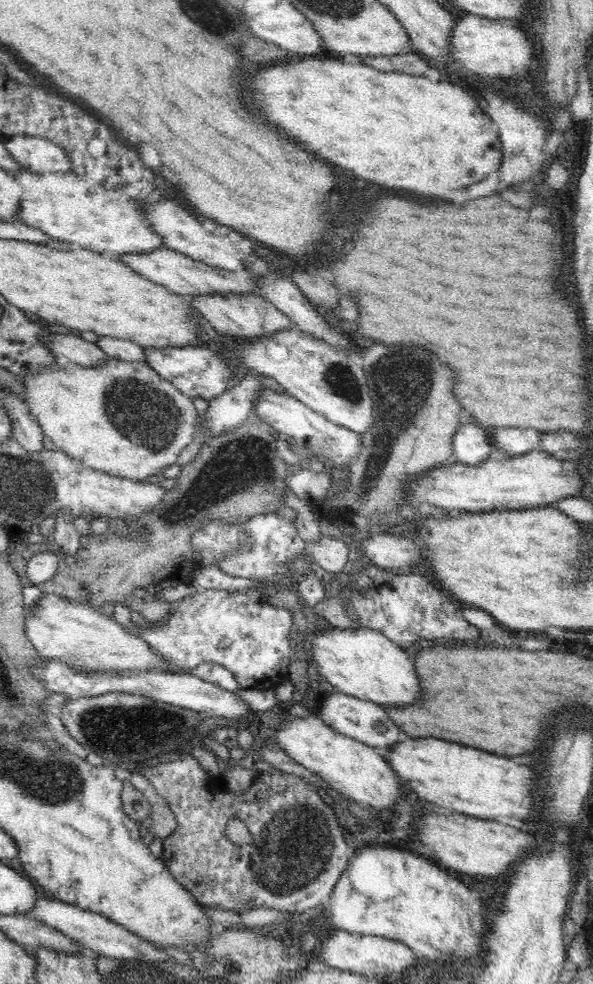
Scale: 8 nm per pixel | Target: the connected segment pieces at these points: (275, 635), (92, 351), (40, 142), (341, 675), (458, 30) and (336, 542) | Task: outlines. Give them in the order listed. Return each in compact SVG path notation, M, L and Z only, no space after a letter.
M265 584L243 592L200 590L177 603L176 613L160 624L134 627L142 640L176 666L216 663L228 669L242 689L273 690L288 679L293 617L268 602L270 590Z
M48 333L41 338L41 343L50 348L60 361L72 361L83 367L93 367L105 363L107 354L96 346L72 334Z
M12 135L3 142L10 157L26 171L36 174L72 172L68 153L44 138Z
M326 625L324 631L319 630L312 640L312 659L316 661L320 676L338 691L356 698L368 699L380 706L410 704L420 694L418 676L406 652L384 637L381 632L366 627L341 629Z
M474 14L458 17L452 27L449 44L451 44L449 54L451 66L462 68L469 74L482 74L482 76L488 74L488 78L492 76L524 78L532 74L537 65L533 40L518 23L491 20Z
M321 536L316 542L305 542L304 554L309 554L311 560L319 564L324 570L327 571L327 576L335 576L343 572L346 562L348 562L348 547L349 541L346 538L336 539L328 536Z

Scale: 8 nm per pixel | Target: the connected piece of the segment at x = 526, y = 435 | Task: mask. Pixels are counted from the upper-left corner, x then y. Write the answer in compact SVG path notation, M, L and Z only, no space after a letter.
M487 427L485 431L499 450L508 451L512 455L519 455L536 449L543 450L542 434L538 434L536 430Z

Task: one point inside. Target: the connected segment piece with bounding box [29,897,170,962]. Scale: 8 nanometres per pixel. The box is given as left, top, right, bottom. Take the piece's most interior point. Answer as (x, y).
(93, 931)

